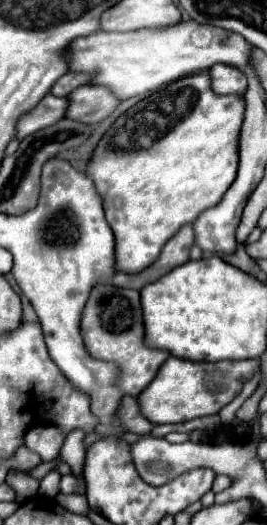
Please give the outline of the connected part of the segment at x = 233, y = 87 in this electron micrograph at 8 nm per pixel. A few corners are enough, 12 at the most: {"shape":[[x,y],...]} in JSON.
{"shape":[[231,65],[209,69],[211,89],[219,95],[245,95],[247,77]]}

